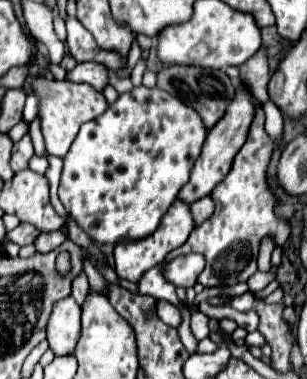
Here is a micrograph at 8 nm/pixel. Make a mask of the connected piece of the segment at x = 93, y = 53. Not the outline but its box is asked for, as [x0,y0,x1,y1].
[65,16,125,70]

